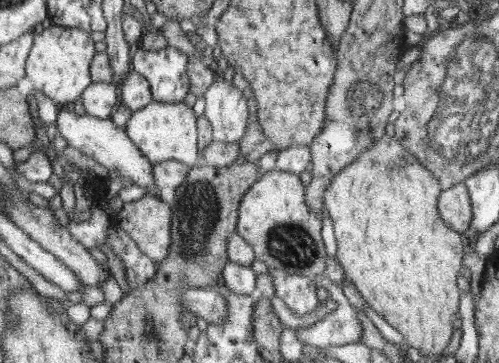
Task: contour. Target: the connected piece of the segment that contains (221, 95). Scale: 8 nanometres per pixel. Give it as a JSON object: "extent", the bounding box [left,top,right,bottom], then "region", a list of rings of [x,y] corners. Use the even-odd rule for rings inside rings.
{"extent":[204,75,249,143],"region":[[[217,75],[204,96],[204,115],[210,122],[215,141],[241,143],[247,132],[249,108],[241,90]]]}

